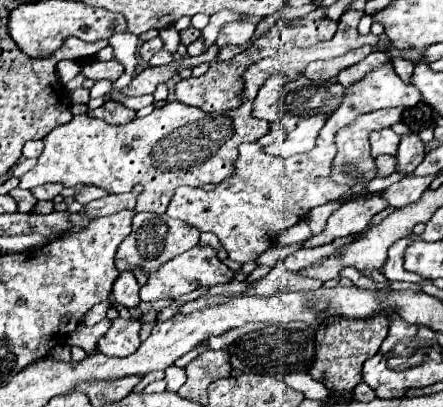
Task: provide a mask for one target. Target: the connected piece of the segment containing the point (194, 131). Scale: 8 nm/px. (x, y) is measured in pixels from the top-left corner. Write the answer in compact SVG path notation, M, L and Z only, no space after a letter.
M246 100L242 106L228 112L204 112L196 106L188 106L182 102L166 102L162 108L154 108L154 112L146 118L136 118L124 126L112 126L104 120L90 118L86 114L74 116L68 124L54 128L44 138L44 152L38 158L38 164L20 178L20 188L32 190L40 184L62 184L62 186L98 186L108 194L134 192L136 194L136 212L152 212L164 214L168 200L174 194L174 188L180 184L186 186L204 186L204 184L220 184L224 178L232 174L232 164L238 158L238 146L242 142L256 142L258 138L268 134L266 120L258 120L252 114L252 102Z

